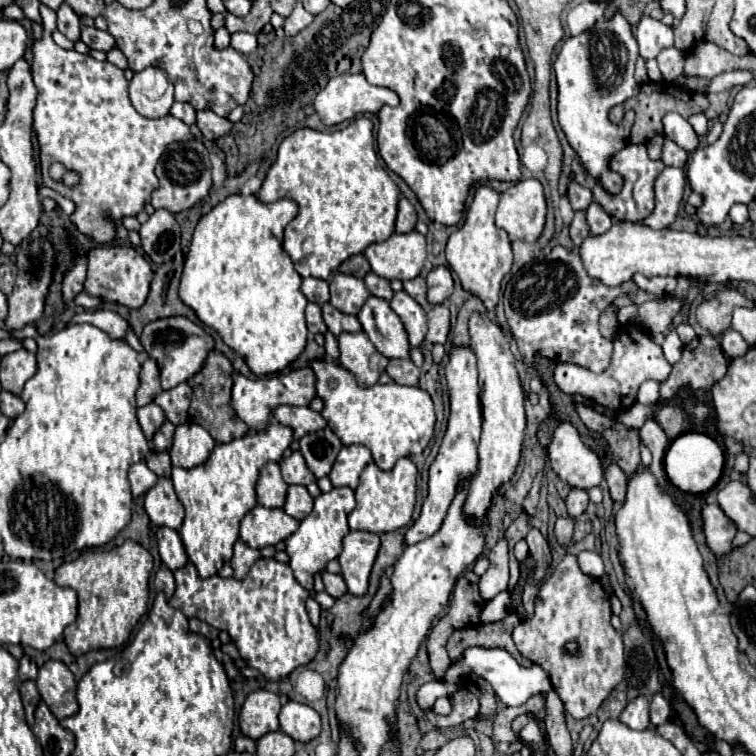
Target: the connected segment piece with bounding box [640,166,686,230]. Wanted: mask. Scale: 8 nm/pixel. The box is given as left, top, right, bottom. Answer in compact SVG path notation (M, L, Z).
M672 166L664 168L656 178L656 208L650 216L640 220L640 224L654 230L668 228L676 220L684 192L684 182L686 182L684 168L672 168Z

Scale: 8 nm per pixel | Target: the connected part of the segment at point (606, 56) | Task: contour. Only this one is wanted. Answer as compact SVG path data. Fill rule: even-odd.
M616 12L610 20L600 20L586 34L572 36L562 44L562 50L554 62L554 72L558 80L558 122L570 142L578 152L584 168L602 182L602 186L616 194L622 188L622 176L608 170L610 158L628 144L630 128L634 122L634 110L624 114L622 124L610 124L610 110L636 96L640 90L634 80L634 62L638 58L638 44L632 36L628 20Z

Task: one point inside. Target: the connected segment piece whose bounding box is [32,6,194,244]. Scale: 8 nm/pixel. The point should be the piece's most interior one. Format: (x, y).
(83, 118)

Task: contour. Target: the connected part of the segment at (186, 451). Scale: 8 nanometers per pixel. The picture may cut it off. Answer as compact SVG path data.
M192 422L180 424L176 426L174 442L170 448L172 466L194 468L208 460L212 448L214 448L214 440L206 428Z

